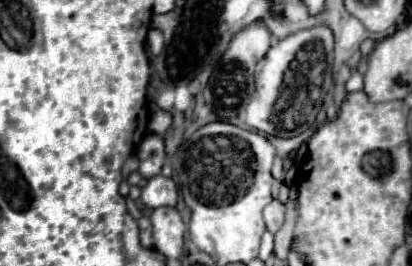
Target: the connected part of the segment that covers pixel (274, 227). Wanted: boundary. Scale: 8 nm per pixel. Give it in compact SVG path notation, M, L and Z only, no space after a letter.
M271 200L265 210L263 210L263 216L265 216L265 224L267 224L267 230L269 232L277 232L285 220L285 204L281 200Z

